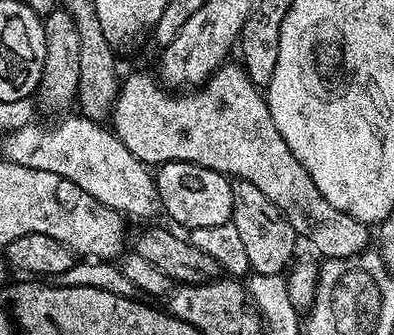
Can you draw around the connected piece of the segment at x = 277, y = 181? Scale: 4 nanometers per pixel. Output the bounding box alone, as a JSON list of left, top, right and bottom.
[108,65,372,259]

